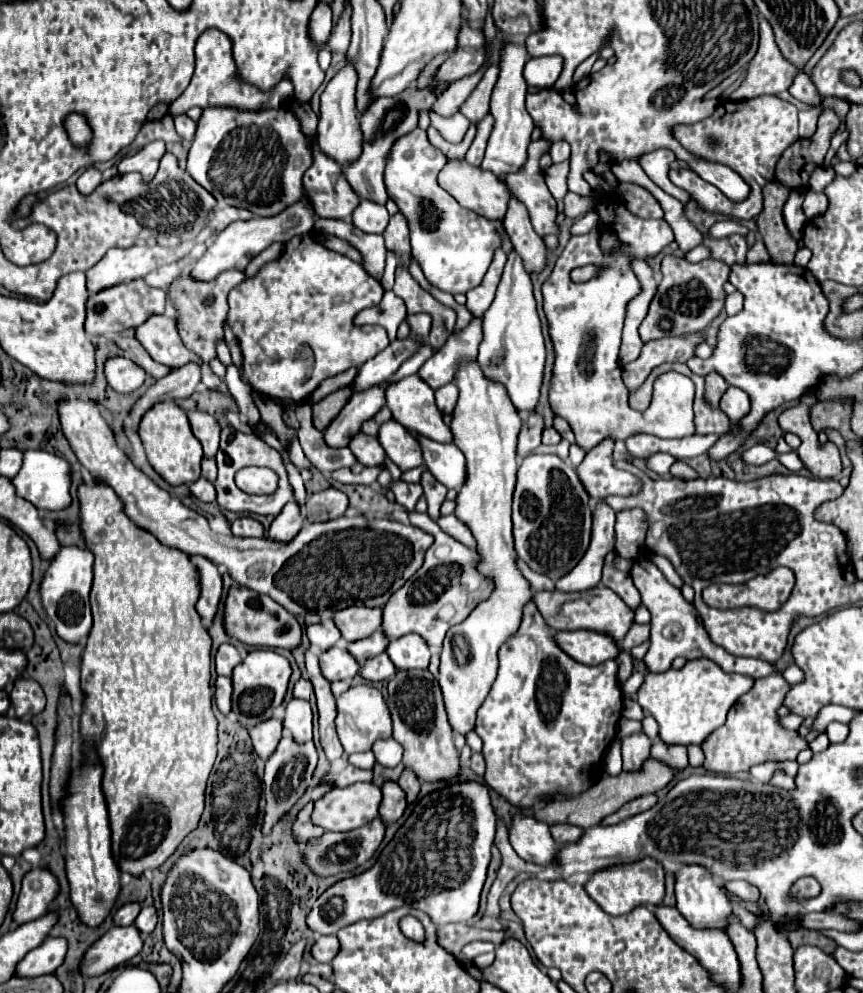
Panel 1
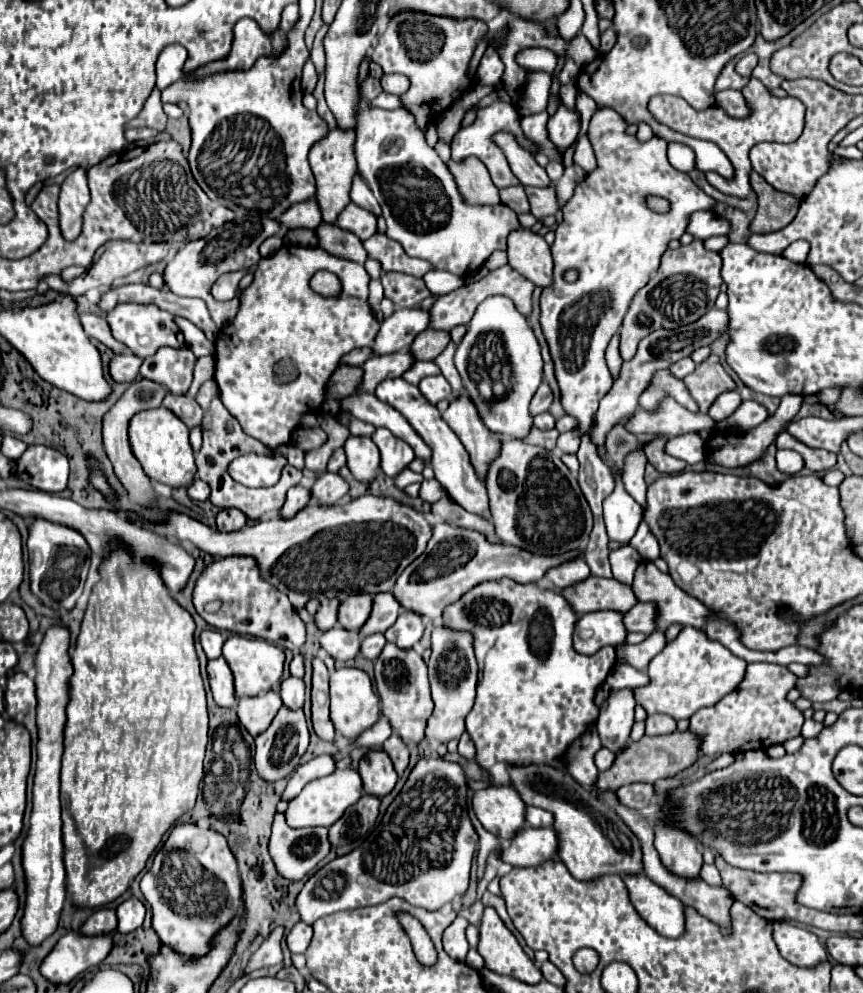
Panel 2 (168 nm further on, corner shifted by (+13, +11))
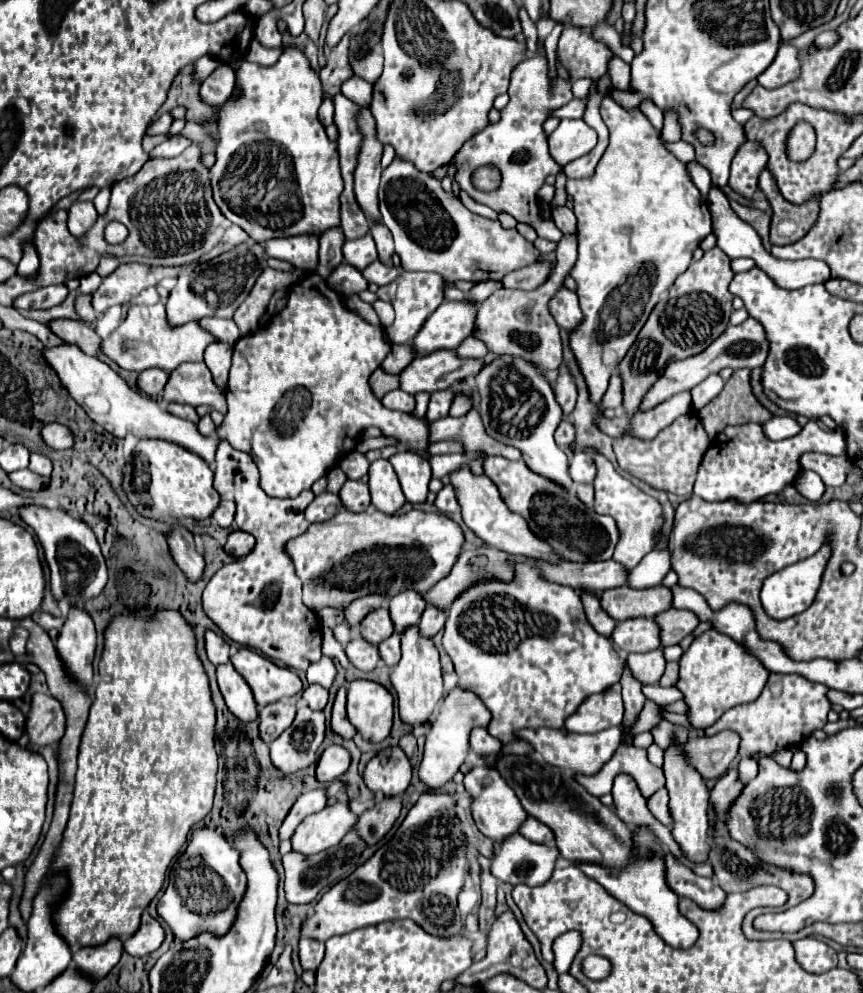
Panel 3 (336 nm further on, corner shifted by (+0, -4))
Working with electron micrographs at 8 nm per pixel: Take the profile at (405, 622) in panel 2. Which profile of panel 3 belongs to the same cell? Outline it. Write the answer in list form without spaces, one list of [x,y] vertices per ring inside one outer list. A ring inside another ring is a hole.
[[[427,606],[421,616],[421,622],[419,622],[419,634],[425,638],[433,638],[443,628],[445,620],[447,620],[447,614],[443,610]]]

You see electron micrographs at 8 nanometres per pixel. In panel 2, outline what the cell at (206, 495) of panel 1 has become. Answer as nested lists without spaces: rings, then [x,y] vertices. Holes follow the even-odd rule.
[[[196,479],[196,481],[188,487],[188,495],[190,495],[194,501],[206,501],[206,499],[210,497],[210,487],[208,487],[204,481]]]

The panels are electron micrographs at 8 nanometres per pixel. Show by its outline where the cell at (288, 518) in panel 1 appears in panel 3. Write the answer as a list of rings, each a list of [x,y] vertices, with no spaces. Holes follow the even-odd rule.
[[[323,492],[323,494],[315,496],[315,500],[307,506],[305,520],[307,522],[325,522],[325,520],[333,518],[341,508],[343,506],[341,506],[339,496],[331,494],[331,492]]]

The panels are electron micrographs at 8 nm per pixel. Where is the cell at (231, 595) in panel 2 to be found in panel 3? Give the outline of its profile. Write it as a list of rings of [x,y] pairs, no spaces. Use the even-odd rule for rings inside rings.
[[[221,438],[219,446],[217,446],[217,454],[215,454],[215,490],[221,496],[227,492],[231,492],[235,496],[237,512],[235,512],[233,528],[253,534],[257,544],[253,548],[253,554],[239,558],[237,562],[229,564],[229,566],[223,566],[209,580],[209,584],[203,592],[203,608],[205,608],[205,614],[219,626],[219,630],[227,638],[235,640],[241,646],[249,646],[253,650],[263,652],[269,658],[279,660],[287,668],[305,670],[309,664],[319,662],[323,656],[321,654],[321,624],[319,624],[317,616],[301,602],[301,584],[299,584],[299,578],[295,576],[293,562],[285,554],[285,542],[289,538],[295,538],[301,534],[299,526],[303,522],[303,512],[309,506],[309,502],[315,498],[315,494],[313,494],[313,490],[305,490],[299,494],[299,498],[291,498],[291,500],[269,498],[267,494],[261,492],[261,488],[257,484],[257,476],[259,476],[259,472],[255,468],[255,462],[251,460],[251,456],[247,452],[231,448],[231,444]]]

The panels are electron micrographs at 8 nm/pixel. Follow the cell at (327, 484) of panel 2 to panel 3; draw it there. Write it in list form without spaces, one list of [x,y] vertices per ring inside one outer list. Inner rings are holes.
[[[347,480],[339,492],[339,498],[343,502],[343,508],[349,512],[365,512],[371,498],[369,498],[369,488],[365,482],[355,482]]]

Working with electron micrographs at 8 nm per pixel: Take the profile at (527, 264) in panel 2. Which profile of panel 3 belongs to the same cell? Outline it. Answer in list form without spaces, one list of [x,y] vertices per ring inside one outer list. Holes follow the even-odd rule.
[[[565,284],[559,286],[555,296],[551,298],[549,312],[555,318],[555,322],[565,330],[575,328],[581,322],[581,316],[583,316],[581,310],[579,310],[577,294],[573,290],[569,290]]]

